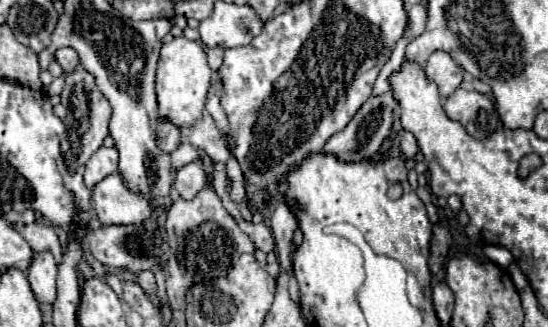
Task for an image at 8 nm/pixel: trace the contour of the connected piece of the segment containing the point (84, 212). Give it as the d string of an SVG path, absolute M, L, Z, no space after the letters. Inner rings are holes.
M75 69L73 73L65 77L65 85L61 91L61 105L67 109L67 117L65 117L67 143L63 145L63 151L61 151L63 161L59 165L59 171L63 175L65 187L71 189L77 197L77 205L79 205L77 221L81 225L89 225L91 223L91 203L89 203L89 189L83 183L83 167L87 159L93 155L93 151L97 151L103 145L103 139L109 135L107 127L111 119L111 105L105 99L105 95L99 91L95 77L87 73L85 69Z

